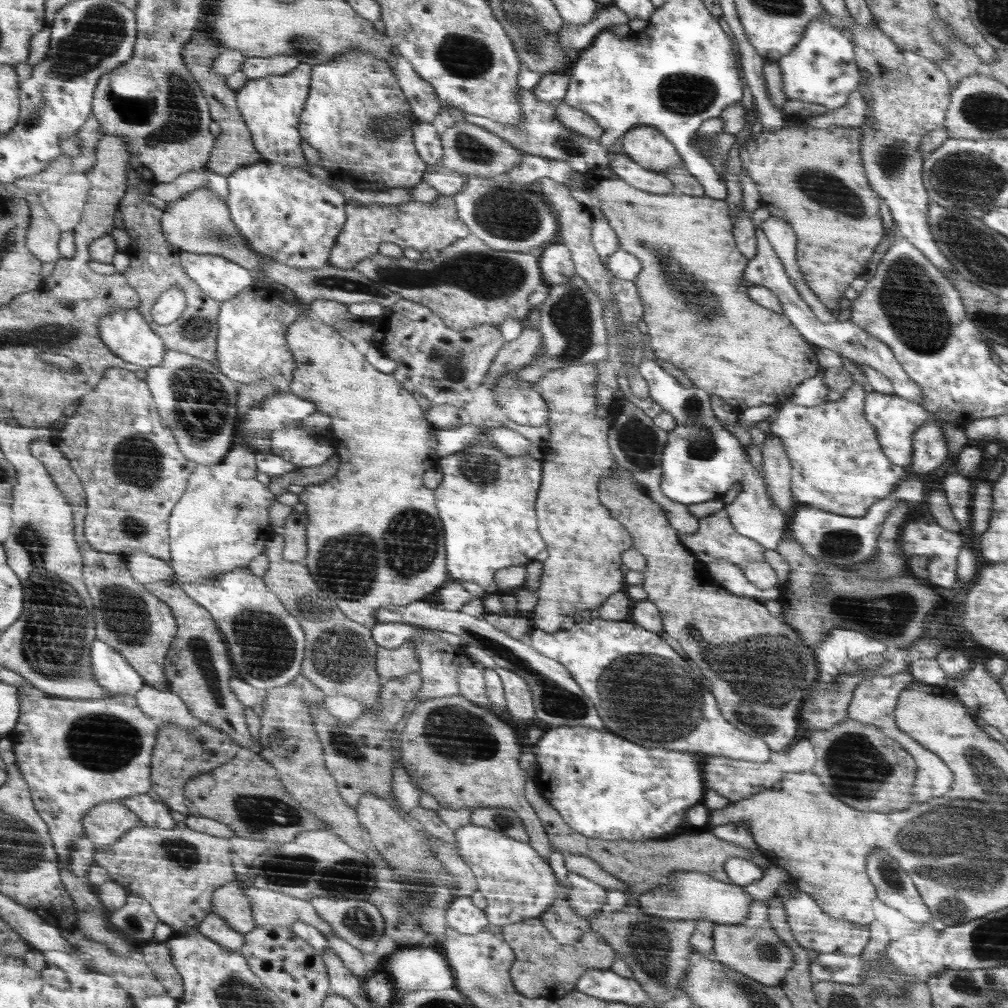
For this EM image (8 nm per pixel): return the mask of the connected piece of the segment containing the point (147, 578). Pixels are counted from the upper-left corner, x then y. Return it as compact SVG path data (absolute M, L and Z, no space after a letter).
M136 551L126 557L130 560L130 570L138 582L145 585L156 581L165 581L175 578L175 570L170 562L160 559L148 552Z

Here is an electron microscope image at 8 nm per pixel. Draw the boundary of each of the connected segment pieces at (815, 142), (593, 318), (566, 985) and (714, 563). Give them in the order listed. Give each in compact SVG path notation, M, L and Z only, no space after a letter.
M787 115L785 126L780 130L763 130L756 139L752 139L752 136L748 138L746 147L742 148L741 145L740 148L742 167L746 168L758 192L762 195L763 205L768 208L770 215L784 219L796 233L798 242L795 255L799 271L803 274L803 278L805 278L805 283L835 317L838 316L839 309L843 308L842 303L845 301L844 291L850 287L850 283L854 278L862 277L866 272L866 264L868 264L868 260L874 254L874 249L880 244L880 240L882 240L884 235L884 222L880 210L881 197L871 187L867 178L866 167L863 165L862 142L860 142L862 137L861 126L855 126L854 128L842 128L840 126L831 127L830 129L812 129L801 125L794 116Z
M577 274L569 282L550 287L547 299L537 311L540 320L536 327L543 334L543 347L531 363L517 372L520 381L536 387L551 370L602 361L608 356L608 333L603 319L603 305L585 280Z
M538 917L504 925L502 932L516 957L510 970L512 982L515 989L526 998L542 997L549 1002L556 1002L575 989L576 981L582 974L592 969L608 969L616 959L615 950L598 933L588 930L573 946L562 945L552 938Z
M712 558L706 562L708 576L732 594L746 598L756 598L760 601L769 601L781 598L781 591L774 586L770 590L764 590L752 584L743 573L743 569L737 564L723 558Z

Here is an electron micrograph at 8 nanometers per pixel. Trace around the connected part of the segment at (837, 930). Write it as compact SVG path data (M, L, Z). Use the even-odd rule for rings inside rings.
M792 881L782 882L778 886L777 893L790 891L790 896L788 896L790 900L783 902L783 904L787 922L792 929L796 943L806 950L817 950L817 952L824 954L838 953L858 956L864 950L864 946L868 944L868 926L858 926L858 924L848 922L846 919L837 919L824 914L814 899L810 898L806 892L792 888L793 885Z

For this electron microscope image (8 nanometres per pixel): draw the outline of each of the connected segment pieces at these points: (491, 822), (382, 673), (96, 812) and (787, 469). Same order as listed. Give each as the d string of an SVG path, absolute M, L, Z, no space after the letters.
M490 807L486 810L474 809L470 815L470 823L491 828L504 836L527 843L530 836L523 825L522 819L512 809L505 807Z
M411 641L392 651L379 648L377 669L382 685L393 678L400 678L400 676L419 671L419 655L414 650L415 646L411 644Z
M125 798L103 802L95 806L85 818L87 836L97 848L116 844L132 829L144 825L144 821L124 801Z
M768 437L764 442L762 455L767 491L773 498L773 503L787 514L792 508L791 466L780 437Z

